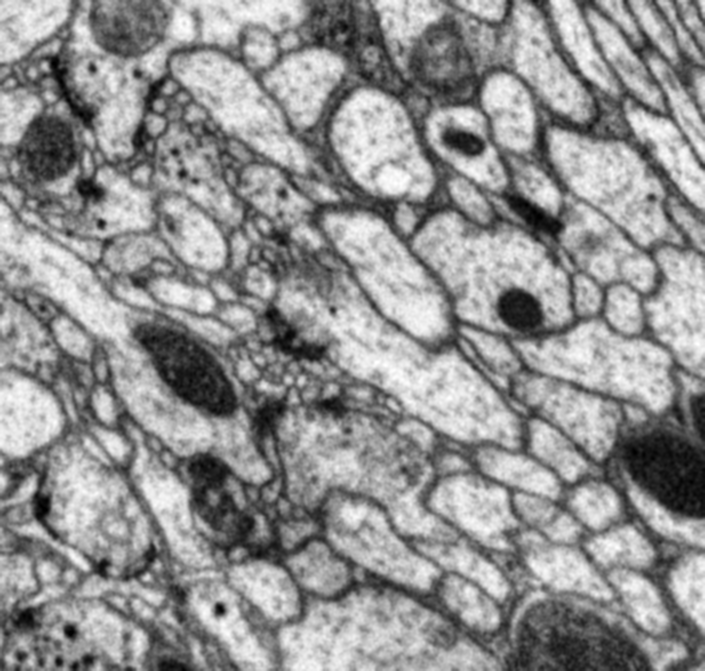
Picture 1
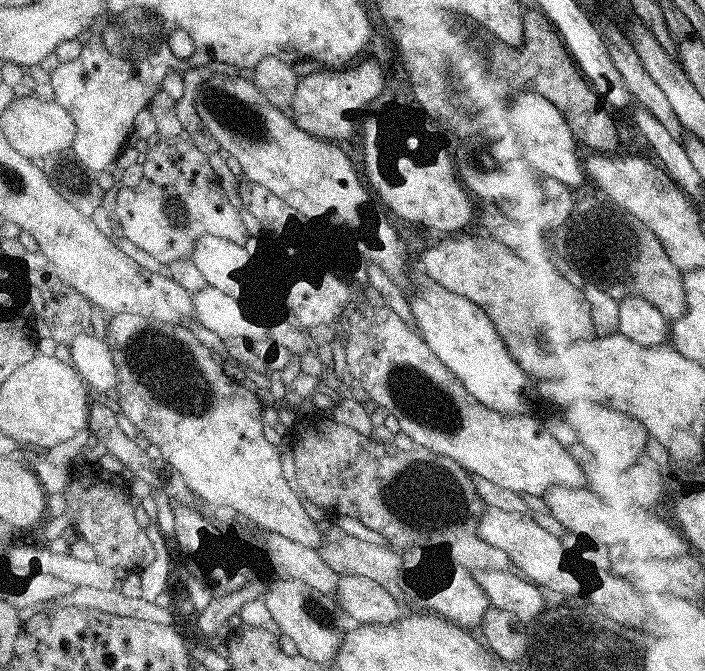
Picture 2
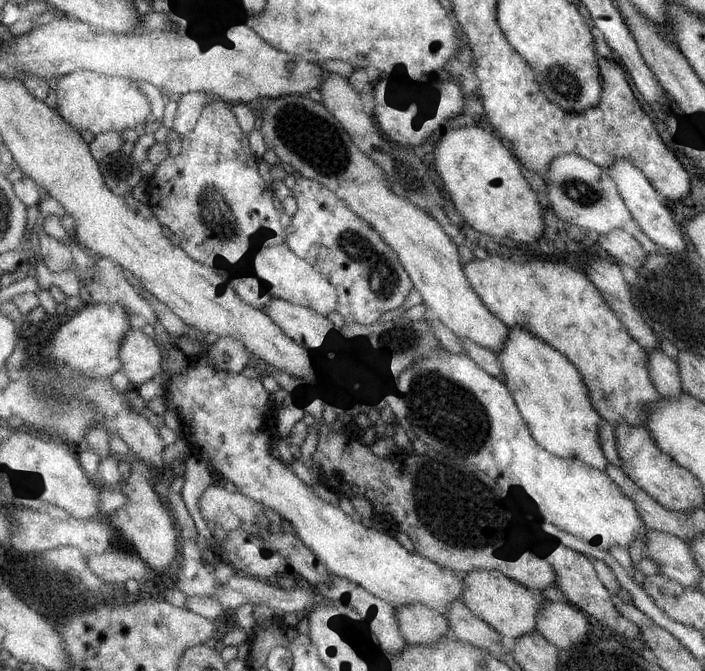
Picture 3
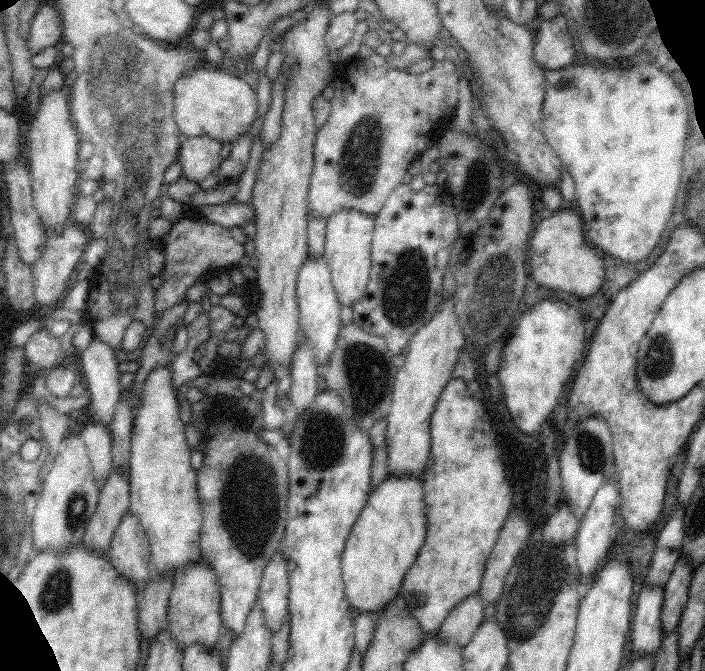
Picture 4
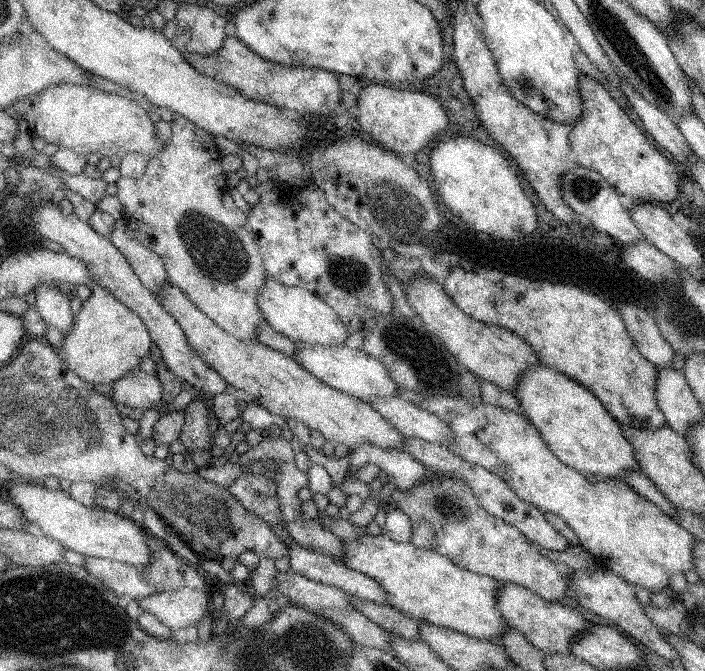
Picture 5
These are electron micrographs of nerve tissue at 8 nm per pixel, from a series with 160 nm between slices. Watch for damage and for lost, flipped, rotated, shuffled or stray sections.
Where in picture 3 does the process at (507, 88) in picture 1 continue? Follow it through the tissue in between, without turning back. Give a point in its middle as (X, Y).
(652, 219)

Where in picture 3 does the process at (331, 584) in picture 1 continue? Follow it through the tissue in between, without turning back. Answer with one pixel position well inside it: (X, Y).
(421, 625)

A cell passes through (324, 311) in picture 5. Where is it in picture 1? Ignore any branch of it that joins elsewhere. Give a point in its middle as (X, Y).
(195, 238)

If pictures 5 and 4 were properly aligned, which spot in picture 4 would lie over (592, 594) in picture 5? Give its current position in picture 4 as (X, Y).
(243, 670)

